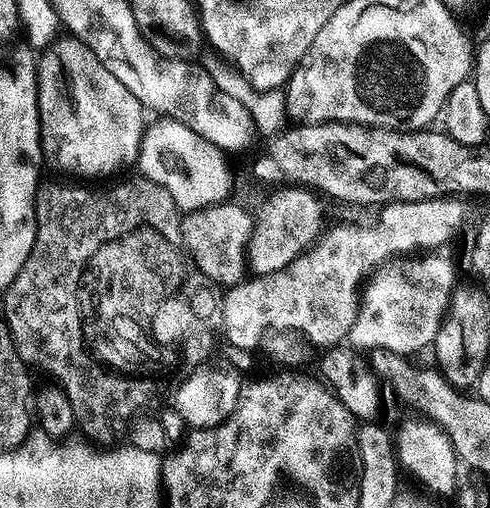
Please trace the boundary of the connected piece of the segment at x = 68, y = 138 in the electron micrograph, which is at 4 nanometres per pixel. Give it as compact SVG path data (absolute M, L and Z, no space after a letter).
M74 38L63 39L58 39L37 60L39 74L39 134L43 138L44 157L48 161L52 160L61 171L72 172L75 176L111 176L114 172L129 167L130 164L132 167L139 159L139 147L143 141L143 129L145 127L143 104L137 102L137 98L133 98L133 94L129 94L129 90L125 90L125 86L121 86L121 82L117 82L117 78L113 78L113 74L109 74L109 70L105 70L105 66L101 66L101 62L97 62L97 54L93 54L93 50L89 50L89 46L85 46L80 40Z

